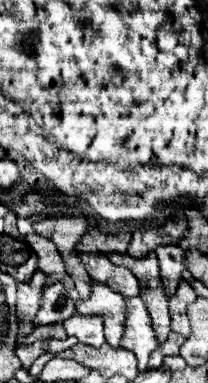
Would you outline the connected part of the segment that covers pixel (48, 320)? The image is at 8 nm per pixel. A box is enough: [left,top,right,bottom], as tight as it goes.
[34,282,74,326]

